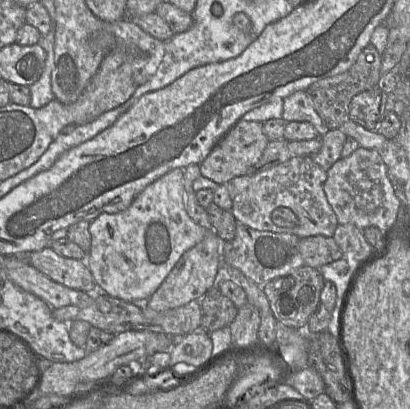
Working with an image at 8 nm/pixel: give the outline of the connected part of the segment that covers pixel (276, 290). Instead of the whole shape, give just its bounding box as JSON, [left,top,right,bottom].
[263,265,325,330]

